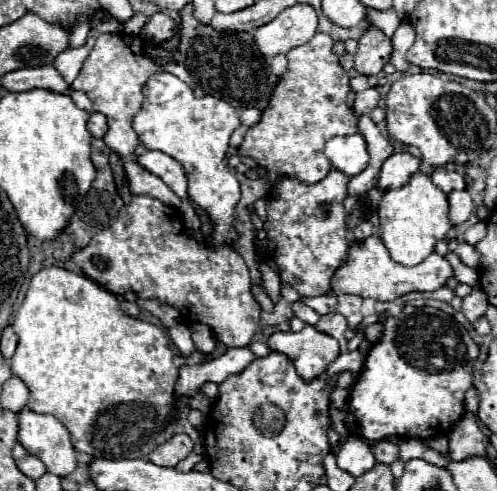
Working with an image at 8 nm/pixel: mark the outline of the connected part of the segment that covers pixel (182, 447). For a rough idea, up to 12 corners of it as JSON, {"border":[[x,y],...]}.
{"border":[[175,434],[149,454],[159,466],[173,468],[193,452],[187,434]]}

